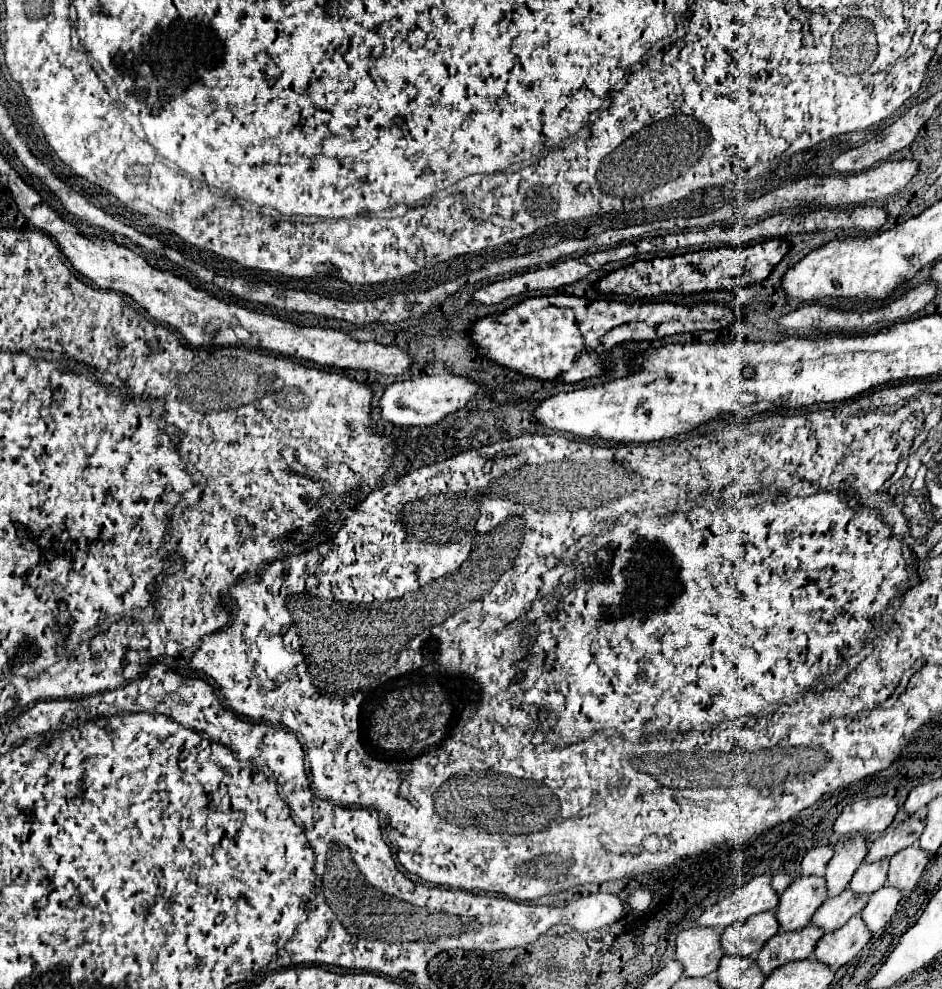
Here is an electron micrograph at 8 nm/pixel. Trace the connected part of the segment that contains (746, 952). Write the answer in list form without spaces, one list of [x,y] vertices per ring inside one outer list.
[[[761,912],[745,920],[745,924],[729,926],[721,936],[721,946],[727,954],[737,956],[757,956],[763,944],[777,934],[779,922],[775,912]]]

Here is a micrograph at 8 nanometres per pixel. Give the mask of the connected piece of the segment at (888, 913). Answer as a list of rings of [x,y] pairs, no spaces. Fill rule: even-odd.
[[[883,886],[877,892],[873,892],[869,896],[867,906],[861,912],[867,928],[871,932],[883,930],[891,922],[899,900],[901,900],[901,892],[897,888],[893,888],[893,886]]]

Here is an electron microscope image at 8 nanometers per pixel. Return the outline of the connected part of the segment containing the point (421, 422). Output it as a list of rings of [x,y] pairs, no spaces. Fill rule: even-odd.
[[[423,374],[415,380],[403,380],[391,384],[381,398],[381,414],[387,422],[397,426],[429,426],[443,420],[447,414],[453,414],[481,390],[481,386],[467,378],[455,374]]]

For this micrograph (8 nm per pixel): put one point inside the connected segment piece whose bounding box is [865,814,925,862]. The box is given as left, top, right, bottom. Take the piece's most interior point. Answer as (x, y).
(906, 833)

